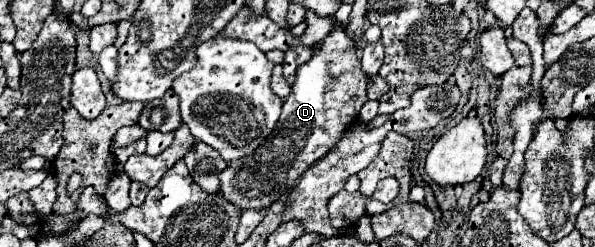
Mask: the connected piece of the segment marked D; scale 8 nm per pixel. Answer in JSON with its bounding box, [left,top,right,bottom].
[221,20,369,210]

